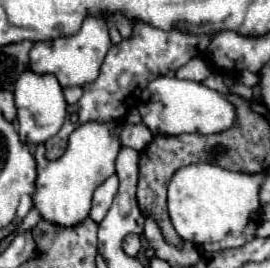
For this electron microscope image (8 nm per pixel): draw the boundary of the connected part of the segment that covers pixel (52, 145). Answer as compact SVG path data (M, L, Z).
M66 121L64 127L60 129L60 133L56 133L54 137L50 137L50 139L44 143L44 145L46 145L46 157L48 157L48 159L58 159L58 157L64 153L66 143L68 143L68 135L72 133L74 127L76 127L76 125L72 125L70 121Z

